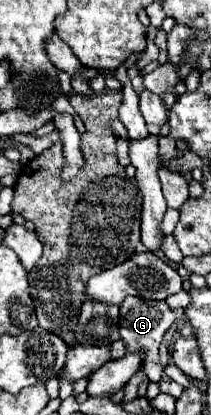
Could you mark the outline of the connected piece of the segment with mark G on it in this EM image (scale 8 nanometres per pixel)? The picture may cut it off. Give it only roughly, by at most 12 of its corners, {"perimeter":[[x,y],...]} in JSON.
{"perimeter":[[138,297],[120,305],[120,335],[128,353],[144,349],[142,371],[160,381],[158,345],[180,321],[164,301]]}

